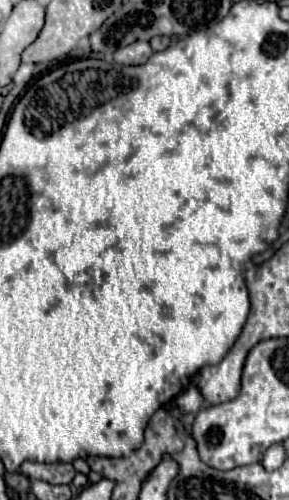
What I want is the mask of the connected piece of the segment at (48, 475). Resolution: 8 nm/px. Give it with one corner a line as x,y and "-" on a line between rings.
26,460
22,466
20,466
20,472
34,478
34,480
44,480
44,482
50,482
50,484
70,484
76,470
72,464
68,462
54,462
54,464
40,464
40,462
30,462

